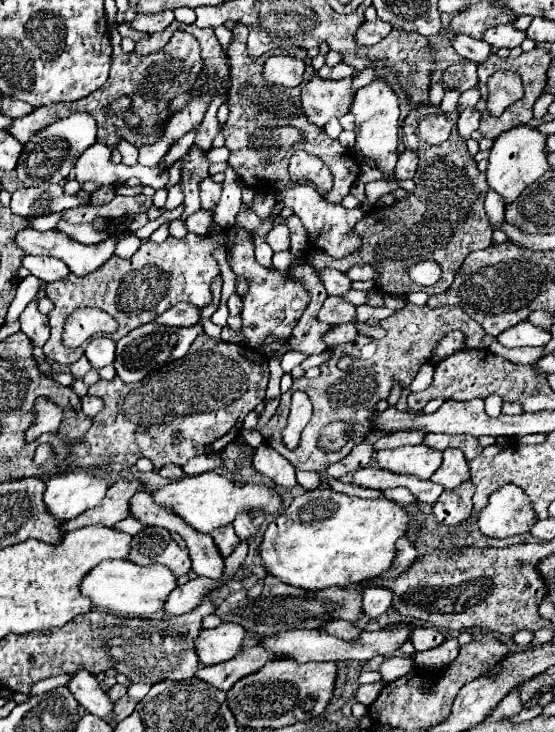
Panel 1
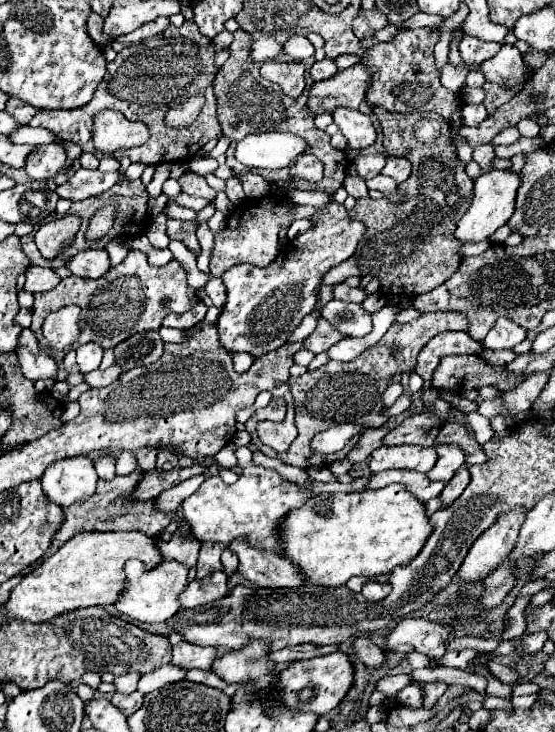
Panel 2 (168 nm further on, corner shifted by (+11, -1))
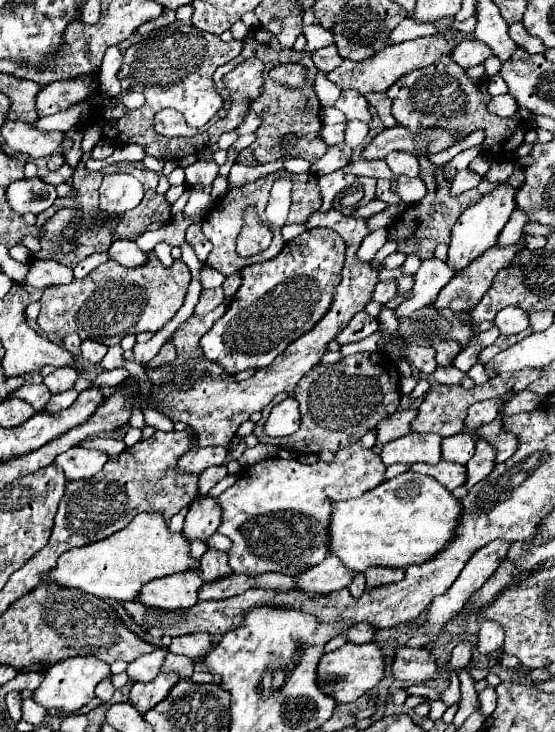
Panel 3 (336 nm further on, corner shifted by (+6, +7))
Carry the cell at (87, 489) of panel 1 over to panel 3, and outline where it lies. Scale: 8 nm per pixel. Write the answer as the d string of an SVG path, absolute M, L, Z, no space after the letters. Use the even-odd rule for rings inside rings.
M84 447L68 449L66 453L60 453L54 459L54 463L62 467L68 481L80 481L80 479L94 477L104 467L106 461L108 461L106 453L96 451L96 449L84 449Z

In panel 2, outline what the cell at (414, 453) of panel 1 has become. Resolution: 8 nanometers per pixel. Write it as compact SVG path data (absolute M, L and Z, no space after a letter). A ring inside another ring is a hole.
M401 445L401 447L381 447L373 451L369 469L371 473L381 473L387 469L407 469L429 473L437 461L435 447Z

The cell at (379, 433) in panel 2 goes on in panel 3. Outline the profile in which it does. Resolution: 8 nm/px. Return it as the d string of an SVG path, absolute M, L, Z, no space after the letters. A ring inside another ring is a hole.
M416 409L396 411L394 415L382 419L376 425L376 441L386 445L388 441L394 441L398 437L404 437L410 433L410 421L416 417Z

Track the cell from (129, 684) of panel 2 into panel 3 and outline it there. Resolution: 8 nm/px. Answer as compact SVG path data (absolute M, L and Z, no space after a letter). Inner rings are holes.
M158 649L154 653L142 655L136 661L128 663L128 671L126 671L128 677L132 681L142 681L142 683L152 681L160 673L160 665L164 661L164 655L166 655L166 649Z

